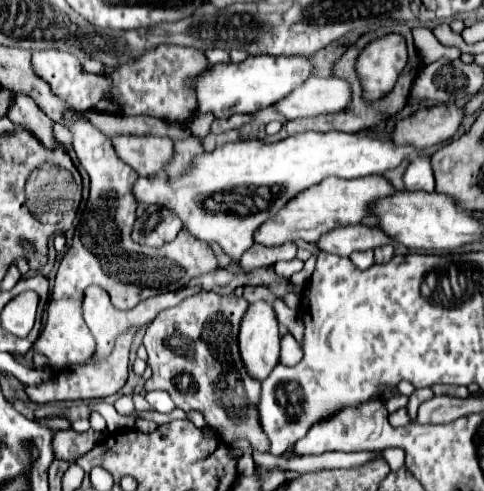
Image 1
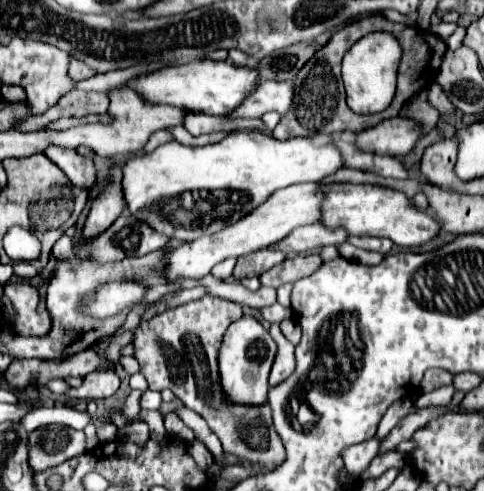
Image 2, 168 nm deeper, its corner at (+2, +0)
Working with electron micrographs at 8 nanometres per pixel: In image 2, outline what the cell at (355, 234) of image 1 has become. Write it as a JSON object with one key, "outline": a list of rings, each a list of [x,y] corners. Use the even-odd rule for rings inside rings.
{"outline":[[[322,222],[312,226],[300,226],[300,230],[294,230],[280,246],[272,246],[272,250],[284,250],[284,252],[316,252],[324,246],[340,246],[348,240],[348,232],[338,228],[328,228]]]}

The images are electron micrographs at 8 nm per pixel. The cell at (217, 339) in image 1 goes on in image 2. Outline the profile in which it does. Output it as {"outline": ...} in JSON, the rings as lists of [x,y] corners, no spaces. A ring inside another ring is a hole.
{"outline":[[[204,296],[196,302],[182,304],[176,310],[166,310],[136,330],[134,356],[140,362],[140,372],[148,380],[148,388],[172,390],[184,406],[198,412],[208,422],[226,452],[272,468],[286,458],[286,450],[274,432],[268,402],[260,406],[228,402],[228,396],[220,386],[218,350],[226,328],[242,314],[244,310],[240,304],[216,296]]]}

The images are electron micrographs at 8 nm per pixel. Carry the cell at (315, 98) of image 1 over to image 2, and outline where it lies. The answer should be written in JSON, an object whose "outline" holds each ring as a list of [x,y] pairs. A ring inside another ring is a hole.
{"outline":[[[260,82],[260,86],[232,112],[232,118],[262,118],[266,112],[284,116],[294,98],[292,82]]]}

